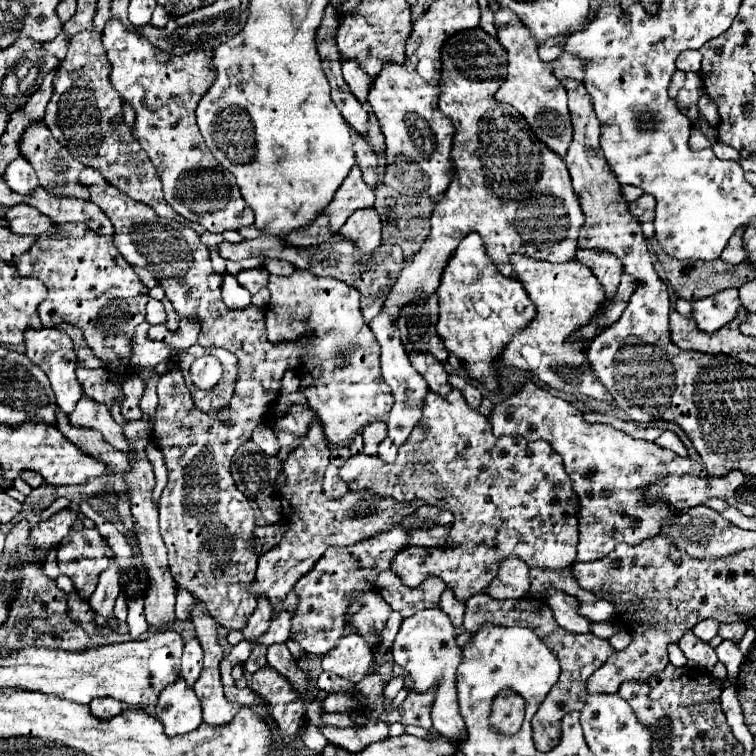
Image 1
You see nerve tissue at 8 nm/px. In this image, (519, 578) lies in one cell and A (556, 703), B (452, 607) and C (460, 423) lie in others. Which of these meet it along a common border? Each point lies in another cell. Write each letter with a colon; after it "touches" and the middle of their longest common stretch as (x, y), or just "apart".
A: touches (504, 599)
B: apart
C: touches (502, 562)

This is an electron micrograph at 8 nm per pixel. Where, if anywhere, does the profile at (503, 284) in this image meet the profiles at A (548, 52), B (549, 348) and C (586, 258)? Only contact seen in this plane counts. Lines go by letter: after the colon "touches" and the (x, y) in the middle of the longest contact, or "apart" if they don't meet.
A: apart
B: touches (521, 327)
C: apart

